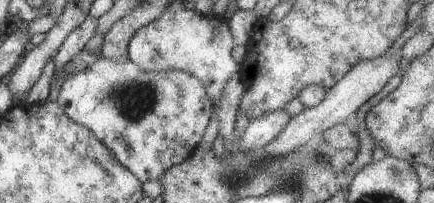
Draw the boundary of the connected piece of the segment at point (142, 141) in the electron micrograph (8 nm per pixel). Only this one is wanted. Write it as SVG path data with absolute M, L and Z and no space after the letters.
M99 57L82 72L66 77L56 100L69 119L89 128L96 138L140 182L159 180L170 167L180 164L199 146L216 108L203 81L184 71L166 69L142 71L132 61L113 61Z

